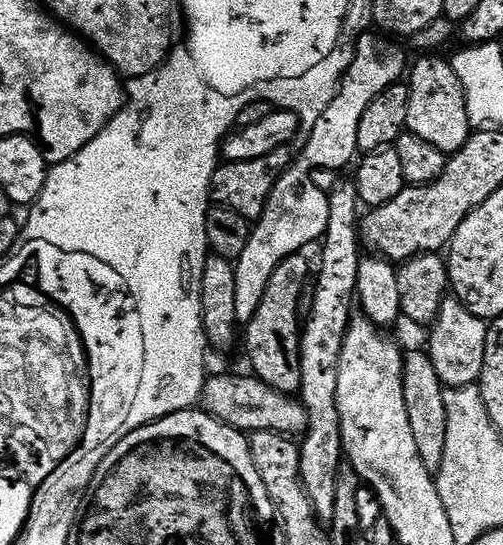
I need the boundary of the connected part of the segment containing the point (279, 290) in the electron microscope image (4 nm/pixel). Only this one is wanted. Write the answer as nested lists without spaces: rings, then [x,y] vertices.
[[[304,252],[291,255],[275,267],[275,275],[271,275],[271,283],[267,283],[267,295],[263,295],[263,303],[259,303],[259,311],[244,326],[243,345],[245,353],[253,364],[252,372],[263,383],[275,387],[290,395],[301,392],[301,330],[302,322],[297,321],[297,300],[301,292],[306,292],[307,282],[311,277],[311,265]]]

